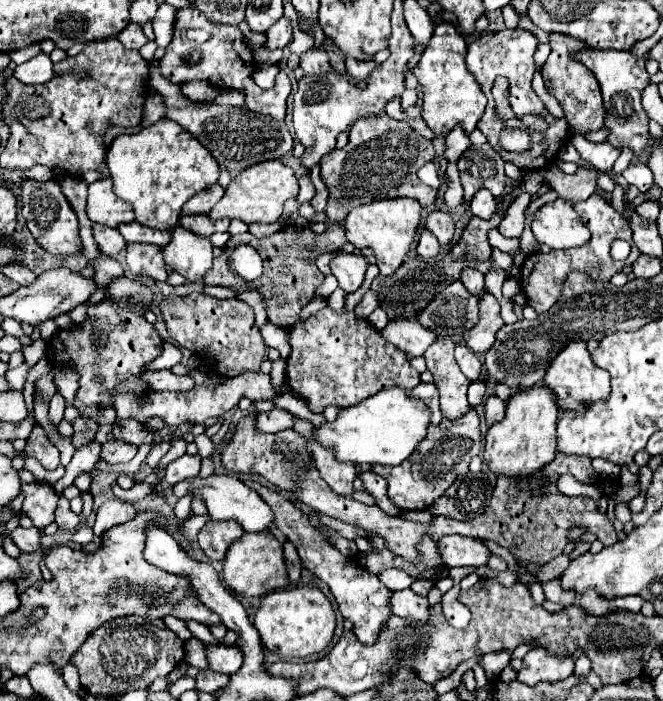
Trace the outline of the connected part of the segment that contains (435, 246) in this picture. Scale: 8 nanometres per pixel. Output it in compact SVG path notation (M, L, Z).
M423 230L423 232L421 232L421 236L419 236L417 254L419 254L421 258L429 260L429 258L435 258L435 256L439 256L439 252L441 252L441 246L439 246L437 238L435 238L435 236L433 236L429 230Z

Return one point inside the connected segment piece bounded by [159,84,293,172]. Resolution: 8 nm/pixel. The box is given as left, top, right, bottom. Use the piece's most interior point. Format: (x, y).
(238, 138)

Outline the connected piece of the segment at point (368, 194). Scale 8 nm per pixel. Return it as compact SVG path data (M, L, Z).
M387 114L359 118L349 130L349 144L323 156L319 164L321 178L329 190L327 218L341 224L353 208L381 198L415 198L423 208L429 208L437 190L425 186L417 172L423 164L431 162L433 156L433 142L417 134L407 122L399 122Z

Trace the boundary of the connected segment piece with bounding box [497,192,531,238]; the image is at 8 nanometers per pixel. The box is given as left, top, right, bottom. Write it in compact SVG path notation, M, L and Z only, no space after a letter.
M521 192L521 194L515 198L515 202L505 210L501 224L497 226L497 230L499 230L503 236L507 236L507 238L519 238L519 236L521 236L523 224L525 224L523 212L525 212L525 208L529 206L529 202L531 202L531 194Z

